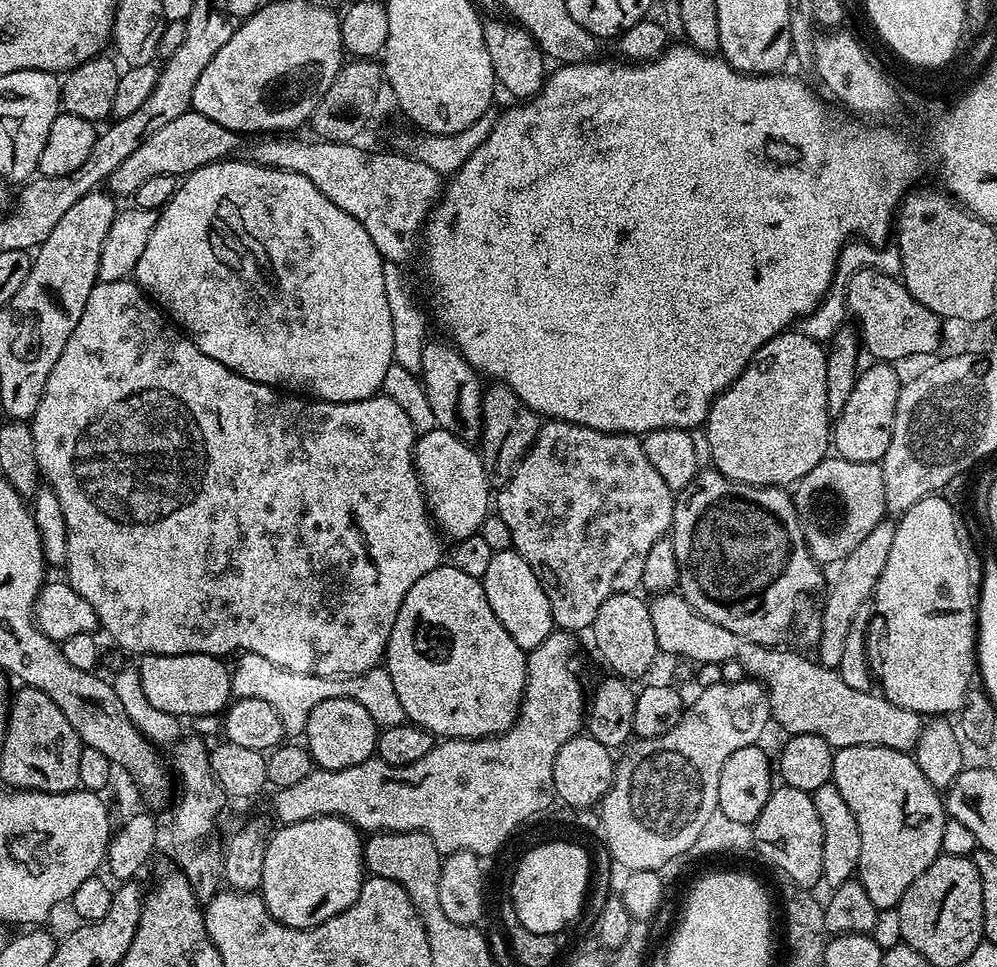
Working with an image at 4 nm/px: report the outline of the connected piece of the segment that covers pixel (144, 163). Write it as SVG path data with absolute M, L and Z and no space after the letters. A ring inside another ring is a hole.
M189 110L186 114L178 114L174 122L166 122L155 134L150 134L134 154L128 155L110 174L106 181L106 188L113 197L135 197L138 186L145 184L150 178L159 176L175 176L183 178L189 176L194 170L198 170L207 164L216 164L220 160L229 159L232 152L239 146L242 140L241 133L234 130L226 130L226 126L218 126L206 114L198 114Z

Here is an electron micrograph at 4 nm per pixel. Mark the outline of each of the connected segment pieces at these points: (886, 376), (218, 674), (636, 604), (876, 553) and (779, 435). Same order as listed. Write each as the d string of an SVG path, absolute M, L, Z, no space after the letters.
M872 362L869 365L865 372L863 369L857 375L854 390L850 390L846 406L842 406L842 414L835 417L834 452L841 460L875 464L883 460L886 446L890 446L902 379L891 363Z
M178 654L177 656L145 655L138 664L142 690L154 710L162 710L177 718L193 718L212 713L223 713L233 699L234 681L229 665L210 654Z
M619 592L606 598L606 602L598 606L598 618L594 618L590 635L601 658L612 667L609 669L629 682L636 682L639 676L646 675L658 657L648 600L636 592Z
M885 518L850 550L845 560L840 561L836 581L824 600L824 609L820 612L820 637L816 640L816 652L819 663L826 668L839 669L842 662L842 653L846 651L846 637L850 635L850 625L854 622L854 614L863 604L873 599L876 583L880 580L882 570L886 566L886 558L890 558L890 546L894 546L896 524L891 519Z
M785 330L763 344L755 359L713 402L706 421L708 452L716 463L715 471L734 482L759 488L792 486L810 474L830 452L830 417L826 406L828 353L821 341L806 338L798 330Z

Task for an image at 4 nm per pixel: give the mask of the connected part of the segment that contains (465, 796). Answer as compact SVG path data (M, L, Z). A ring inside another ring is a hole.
M553 630L543 642L527 653L528 677L520 713L516 721L499 736L482 736L478 740L441 739L433 743L426 758L418 758L410 766L391 768L378 758L346 766L346 770L316 768L302 782L286 786L275 793L272 808L281 825L297 824L311 816L342 816L361 833L424 832L434 838L441 854L470 851L479 858L496 852L512 836L519 824L554 804L554 758L562 742L581 735L586 724L586 688L576 673L572 655L576 652L573 633Z

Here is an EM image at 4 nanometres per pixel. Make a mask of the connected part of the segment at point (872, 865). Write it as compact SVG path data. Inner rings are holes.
M846 746L835 749L831 783L838 786L862 834L862 858L858 873L860 885L878 910L897 907L906 890L910 890L916 879L942 855L940 847L946 804L941 793L930 786L930 782L926 782L926 774L918 770L915 755L890 750L886 746Z

